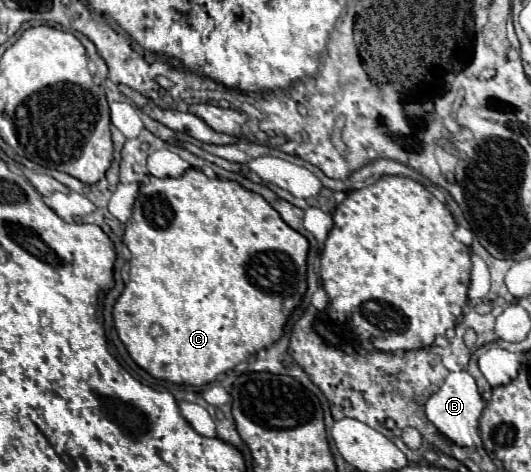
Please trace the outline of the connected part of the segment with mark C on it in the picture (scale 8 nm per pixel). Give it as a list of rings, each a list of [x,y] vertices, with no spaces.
[[[192,167],[180,177],[164,177],[164,179],[148,177],[148,183],[140,185],[132,221],[126,225],[126,231],[124,231],[124,243],[132,253],[130,279],[122,291],[122,295],[116,299],[116,305],[112,311],[114,325],[116,325],[120,341],[128,349],[130,357],[152,377],[164,379],[170,383],[202,387],[206,383],[212,383],[218,375],[234,369],[238,363],[248,361],[260,349],[268,349],[284,335],[284,325],[286,325],[288,317],[300,305],[300,301],[306,293],[306,255],[308,255],[306,237],[300,235],[298,231],[294,231],[292,227],[288,227],[282,221],[282,217],[278,215],[278,211],[274,207],[270,207],[270,203],[264,201],[264,197],[260,197],[258,193],[244,189],[236,181],[218,179],[218,177],[210,179],[202,171],[192,169]]]

